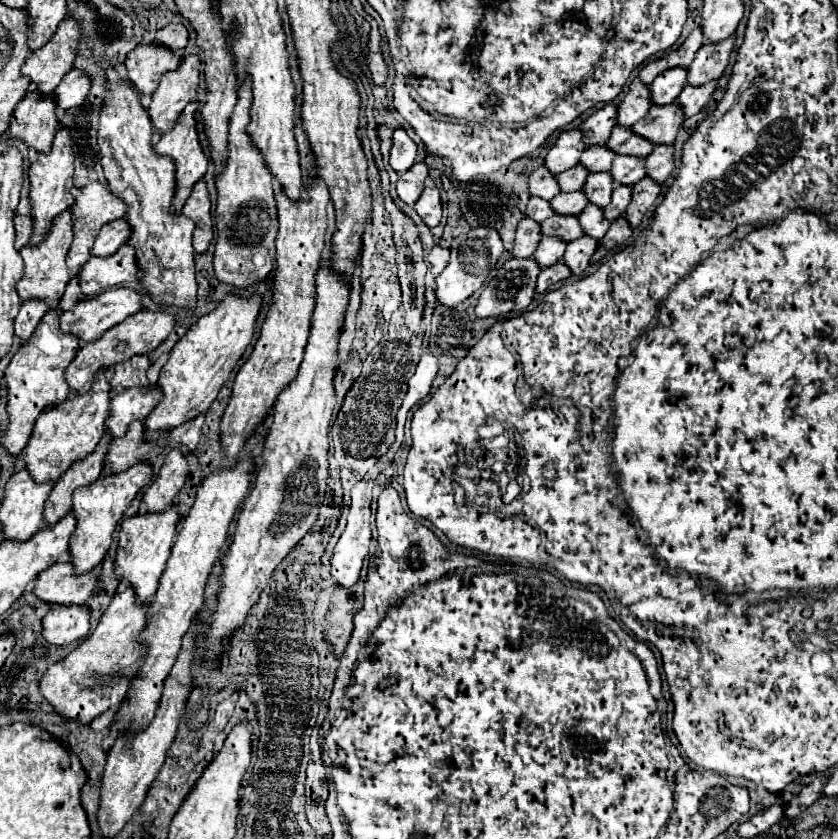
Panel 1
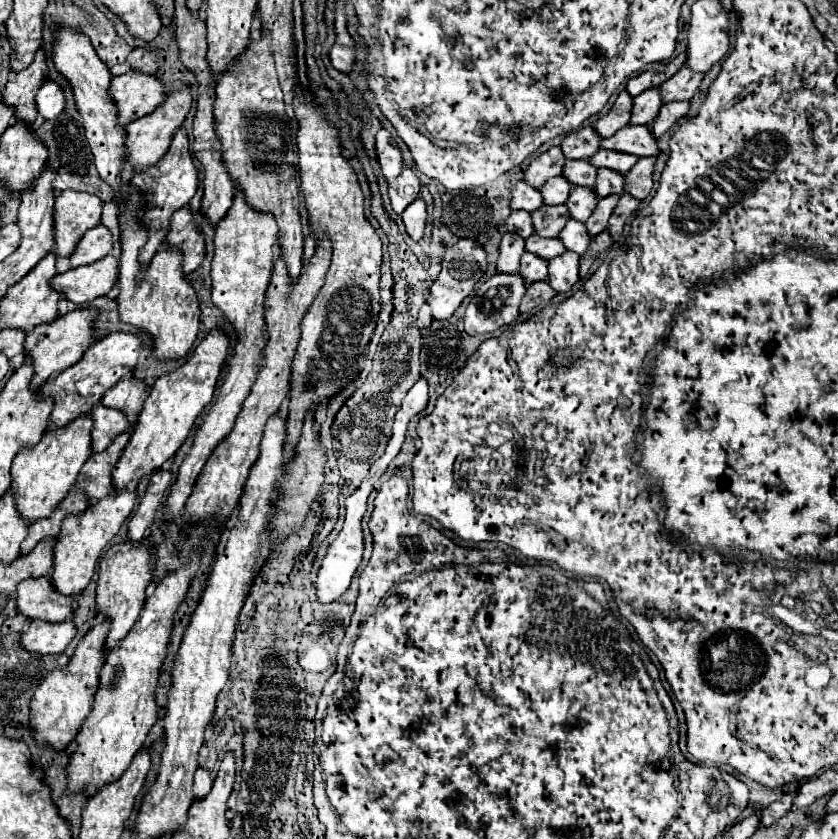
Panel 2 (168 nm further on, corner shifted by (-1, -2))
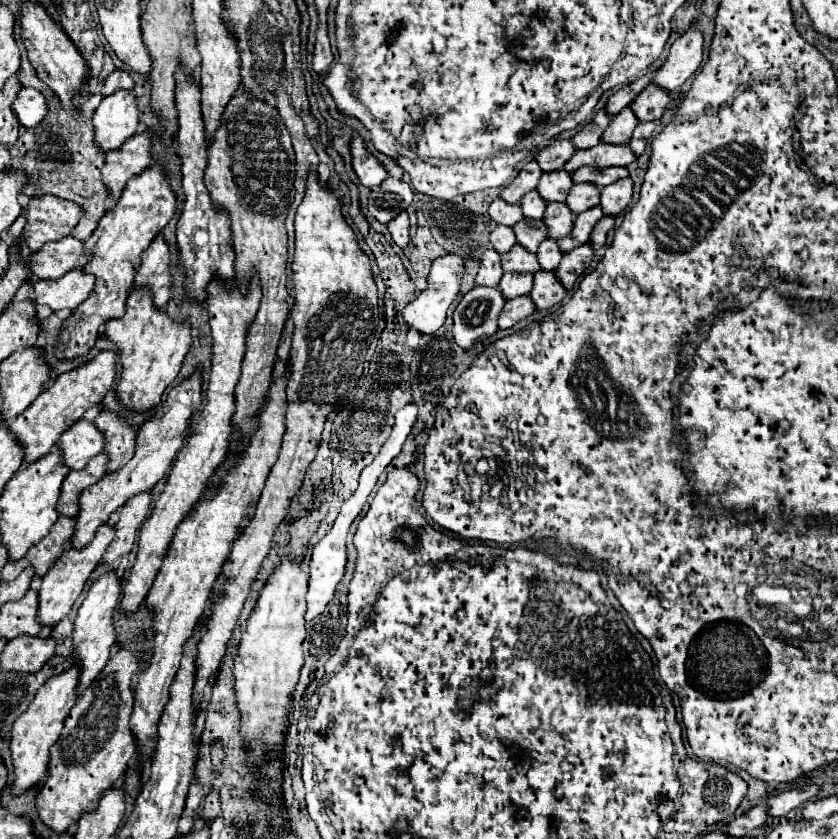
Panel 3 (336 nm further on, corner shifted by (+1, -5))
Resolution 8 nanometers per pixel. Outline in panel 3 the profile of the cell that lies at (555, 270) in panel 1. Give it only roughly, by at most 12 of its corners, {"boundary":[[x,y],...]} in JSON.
{"boundary":[[529,295],[505,303],[499,329],[513,327],[535,307]]}

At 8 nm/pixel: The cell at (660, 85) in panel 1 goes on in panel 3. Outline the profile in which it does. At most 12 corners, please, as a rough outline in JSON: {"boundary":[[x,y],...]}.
{"boundary":[[633,109],[617,113],[603,133],[605,143],[629,143],[639,125]]}

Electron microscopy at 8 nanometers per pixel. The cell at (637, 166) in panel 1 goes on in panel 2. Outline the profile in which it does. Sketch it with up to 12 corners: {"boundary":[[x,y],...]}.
{"boundary":[[599,170],[597,198],[621,196],[625,180],[613,170]]}

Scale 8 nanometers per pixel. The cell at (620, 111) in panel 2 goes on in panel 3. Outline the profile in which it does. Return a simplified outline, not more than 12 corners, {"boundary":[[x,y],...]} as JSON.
{"boundary":[[601,109],[575,137],[577,149],[601,141],[613,117]]}

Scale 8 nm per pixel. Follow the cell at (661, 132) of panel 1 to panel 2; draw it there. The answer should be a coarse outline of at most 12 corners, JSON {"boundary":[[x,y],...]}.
{"boundary":[[625,126],[601,148],[655,156],[649,126]]}

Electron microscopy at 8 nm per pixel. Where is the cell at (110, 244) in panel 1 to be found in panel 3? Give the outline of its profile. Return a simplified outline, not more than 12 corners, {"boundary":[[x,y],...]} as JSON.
{"boundary":[[75,237],[45,243],[31,255],[39,279],[59,279],[81,269],[85,243]]}

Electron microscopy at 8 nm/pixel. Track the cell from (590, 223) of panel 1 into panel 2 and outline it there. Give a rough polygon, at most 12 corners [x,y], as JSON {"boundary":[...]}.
{"boundary":[[567,222],[559,232],[565,250],[585,254],[587,230],[579,222]]}

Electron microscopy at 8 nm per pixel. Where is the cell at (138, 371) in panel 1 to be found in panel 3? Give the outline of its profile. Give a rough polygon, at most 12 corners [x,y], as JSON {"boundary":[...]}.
{"boundary":[[101,409],[93,421],[107,437],[107,471],[135,453],[135,427],[119,413]]}

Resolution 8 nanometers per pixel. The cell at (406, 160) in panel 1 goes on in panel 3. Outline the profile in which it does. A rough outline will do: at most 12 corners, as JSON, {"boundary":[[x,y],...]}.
{"boundary":[[353,137],[353,169],[363,185],[377,189],[389,177],[369,153],[363,137]]}

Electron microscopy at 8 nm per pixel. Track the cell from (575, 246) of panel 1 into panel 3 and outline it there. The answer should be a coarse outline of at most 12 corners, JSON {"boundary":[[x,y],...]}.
{"boundary":[[537,271],[531,299],[551,309],[567,295],[555,271]]}

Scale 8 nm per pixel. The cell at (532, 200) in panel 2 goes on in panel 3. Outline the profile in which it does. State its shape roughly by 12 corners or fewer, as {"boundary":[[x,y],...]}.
{"boundary":[[497,197],[489,217],[499,225],[515,225],[521,205],[509,205]]}

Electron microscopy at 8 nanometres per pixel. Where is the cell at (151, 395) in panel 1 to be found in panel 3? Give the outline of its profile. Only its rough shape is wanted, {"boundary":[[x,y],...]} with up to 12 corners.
{"boundary":[[89,419],[73,423],[57,445],[63,463],[81,469],[105,449]]}

